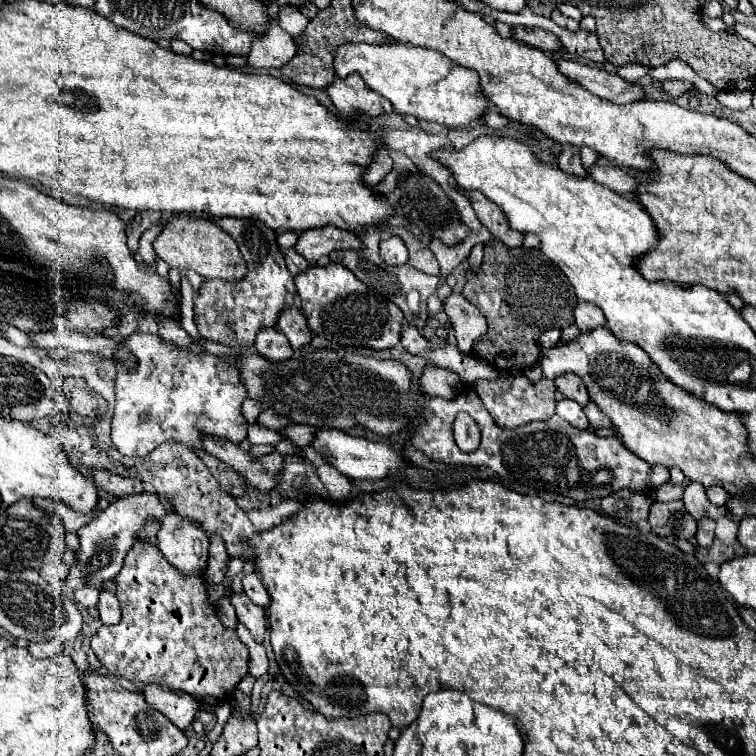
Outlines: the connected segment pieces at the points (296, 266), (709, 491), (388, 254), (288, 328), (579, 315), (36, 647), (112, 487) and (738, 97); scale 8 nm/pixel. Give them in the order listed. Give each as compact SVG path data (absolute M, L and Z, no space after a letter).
M294 248L284 250L284 258L286 258L286 266L288 266L288 270L290 270L292 276L296 276L296 274L300 274L300 272L306 272L308 266L310 266L310 264L306 262L306 258L302 258L300 254L296 254Z
M712 486L712 488L706 488L706 496L708 496L708 500L712 504L724 506L726 504L726 498L728 498L728 492L722 486Z
M388 236L380 242L380 256L388 264L398 266L398 264L404 264L408 260L408 248L404 246L404 242L398 236Z
M294 306L280 312L278 330L286 334L286 338L290 340L290 346L294 350L300 350L300 348L304 348L304 346L308 346L312 342L312 332L306 326L304 314Z
M578 302L576 310L574 310L574 318L576 324L580 328L580 332L590 332L600 324L606 324L606 318L602 314L602 310L598 306L592 306L588 302Z
M60 640L34 642L34 644L28 646L28 650L30 650L30 654L32 654L34 658L50 658L50 656L54 656L56 652L62 650L62 644L60 644Z
M90 470L96 486L100 486L102 490L106 490L112 496L128 496L128 494L140 494L144 492L142 482L136 478L124 478L118 474L112 474L108 470Z
M722 90L716 94L716 100L720 104L724 104L726 108L732 108L732 110L740 110L740 108L748 108L752 104L752 92L744 90L744 92L738 92L738 90Z

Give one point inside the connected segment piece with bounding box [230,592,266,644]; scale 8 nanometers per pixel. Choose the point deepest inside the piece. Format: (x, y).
(252, 616)

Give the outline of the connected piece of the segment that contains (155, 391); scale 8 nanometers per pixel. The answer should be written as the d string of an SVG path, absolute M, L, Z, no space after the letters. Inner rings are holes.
M134 332L124 340L124 346L138 358L138 366L136 370L126 370L116 364L116 410L110 438L120 454L140 458L164 442L180 442L190 450L204 450L202 436L206 434L234 444L246 440L248 422L242 416L242 402L248 392L236 366L208 352L192 354L166 344L158 334Z

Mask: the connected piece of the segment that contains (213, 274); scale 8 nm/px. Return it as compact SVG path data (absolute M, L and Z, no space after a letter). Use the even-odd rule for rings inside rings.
M172 214L164 224L162 232L154 240L156 254L170 266L178 270L194 270L202 278L220 278L236 282L246 274L246 262L234 238L216 226L210 218L194 218L190 214Z

